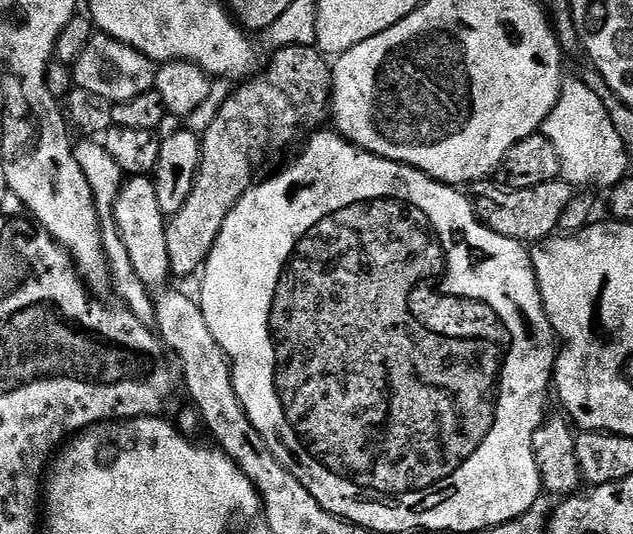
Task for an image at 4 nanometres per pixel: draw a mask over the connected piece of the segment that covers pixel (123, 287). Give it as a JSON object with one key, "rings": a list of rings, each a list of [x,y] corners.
{"rings":[[[82,138],[79,144],[77,141],[73,145],[73,149],[80,170],[84,170],[84,178],[88,178],[88,186],[92,186],[94,208],[98,211],[98,225],[102,231],[102,249],[106,259],[106,270],[112,281],[112,290],[122,299],[119,301],[134,315],[136,322],[144,322],[144,326],[154,328],[156,325],[155,299],[152,297],[151,289],[147,288],[144,282],[140,282],[136,270],[132,270],[132,258],[128,258],[124,238],[120,238],[120,230],[116,226],[114,217],[116,198],[122,189],[124,174],[120,170],[120,166],[116,166],[112,154],[108,154],[105,143],[99,142],[97,139]]]}

